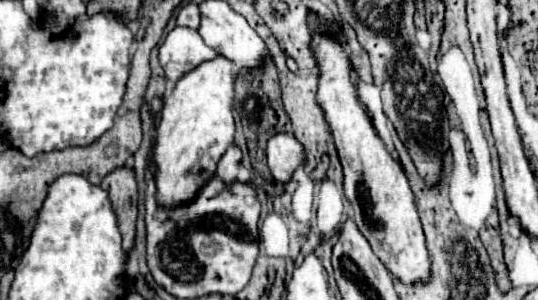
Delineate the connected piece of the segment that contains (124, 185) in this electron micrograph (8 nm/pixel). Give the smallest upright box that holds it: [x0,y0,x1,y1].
[100,167,136,257]

